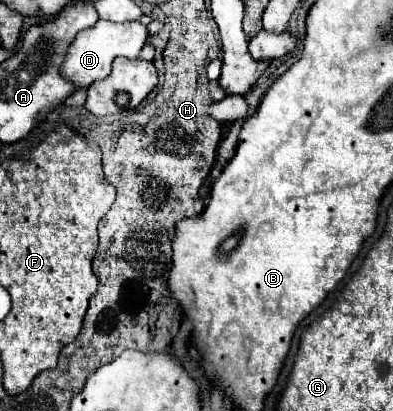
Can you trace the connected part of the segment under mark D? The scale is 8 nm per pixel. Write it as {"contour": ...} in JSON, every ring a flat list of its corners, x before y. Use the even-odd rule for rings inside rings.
{"contour":[[98,19,96,25,80,31,74,41,72,47,66,53,64,65,62,65,62,77,66,81,72,81,76,85,76,89,84,89,90,87,96,81,102,81,110,75,112,69,112,61,120,55,120,57,128,57,128,59,136,59,140,49,146,43,146,25,130,21,130,23,112,23,112,21,104,21]]}

